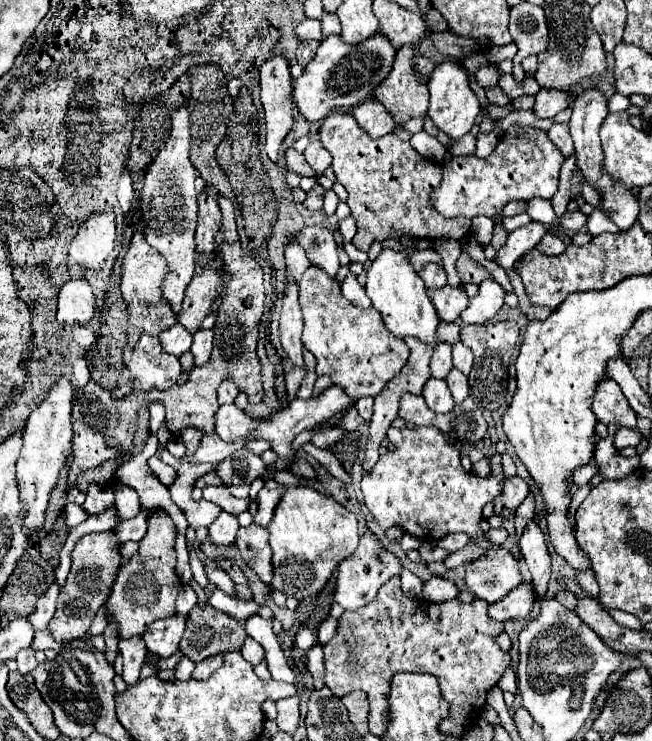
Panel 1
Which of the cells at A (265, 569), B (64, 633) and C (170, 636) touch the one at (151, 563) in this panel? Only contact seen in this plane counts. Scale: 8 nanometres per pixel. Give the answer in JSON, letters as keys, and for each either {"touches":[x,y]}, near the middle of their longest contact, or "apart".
{"A":"apart","B":{"touches":[114,582]},"C":{"touches":[156,620]}}

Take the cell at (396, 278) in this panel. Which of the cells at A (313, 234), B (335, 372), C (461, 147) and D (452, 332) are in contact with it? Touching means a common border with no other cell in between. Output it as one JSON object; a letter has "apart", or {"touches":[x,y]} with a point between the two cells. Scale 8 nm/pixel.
{"A":"apart","B":{"touches":[385,326]},"C":"apart","D":{"touches":[435,332]}}

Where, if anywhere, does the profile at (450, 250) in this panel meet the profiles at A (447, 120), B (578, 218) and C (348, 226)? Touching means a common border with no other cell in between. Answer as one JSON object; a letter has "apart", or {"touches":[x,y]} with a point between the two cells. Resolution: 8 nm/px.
{"A":"apart","B":"apart","C":"apart"}

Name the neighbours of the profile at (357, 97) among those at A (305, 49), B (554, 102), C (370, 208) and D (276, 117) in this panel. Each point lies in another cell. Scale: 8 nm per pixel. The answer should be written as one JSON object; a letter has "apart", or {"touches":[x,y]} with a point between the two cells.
{"A":{"touches":[312,56]},"B":"apart","C":{"touches":[333,111]},"D":{"touches":[291,99]}}

